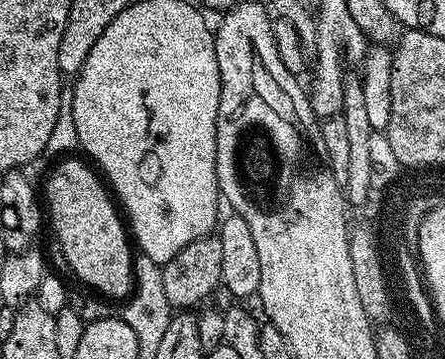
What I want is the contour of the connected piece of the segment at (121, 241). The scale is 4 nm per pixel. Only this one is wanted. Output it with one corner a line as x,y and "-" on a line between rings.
75,157
58,161
53,175
45,182
45,190
43,186
48,225
49,222
53,225
53,234
66,264
79,281
86,282
81,284
106,299
125,300
134,287
135,259
126,223
102,175
88,161
80,162

